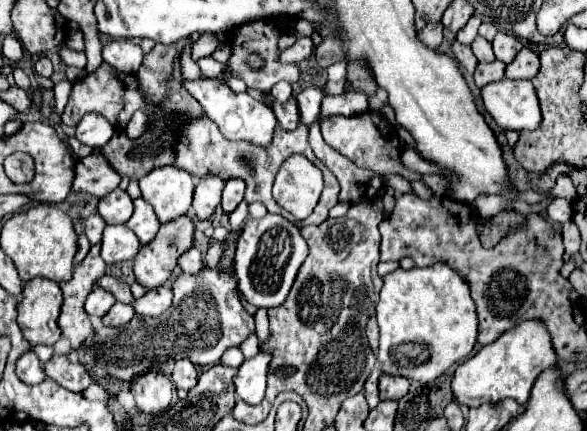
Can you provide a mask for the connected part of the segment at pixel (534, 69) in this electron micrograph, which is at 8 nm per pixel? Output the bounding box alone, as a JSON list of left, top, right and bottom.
[506,48,540,80]

